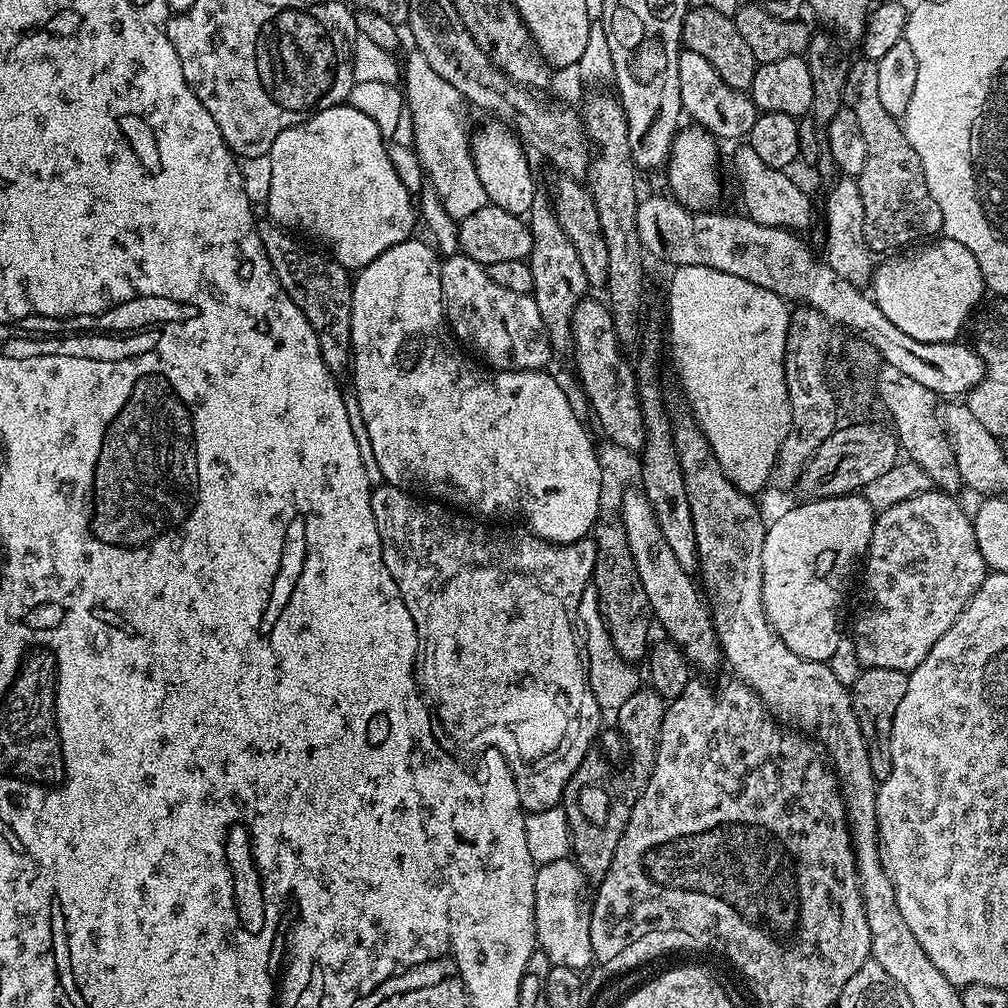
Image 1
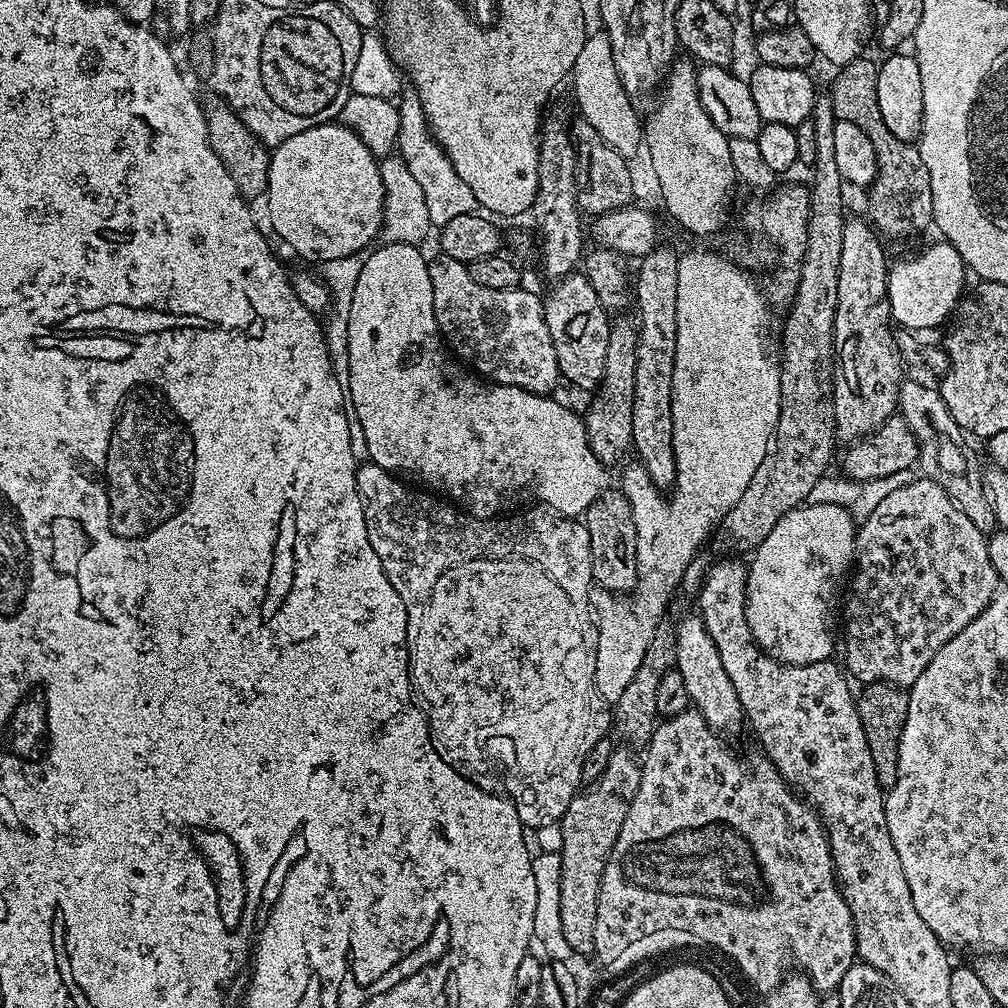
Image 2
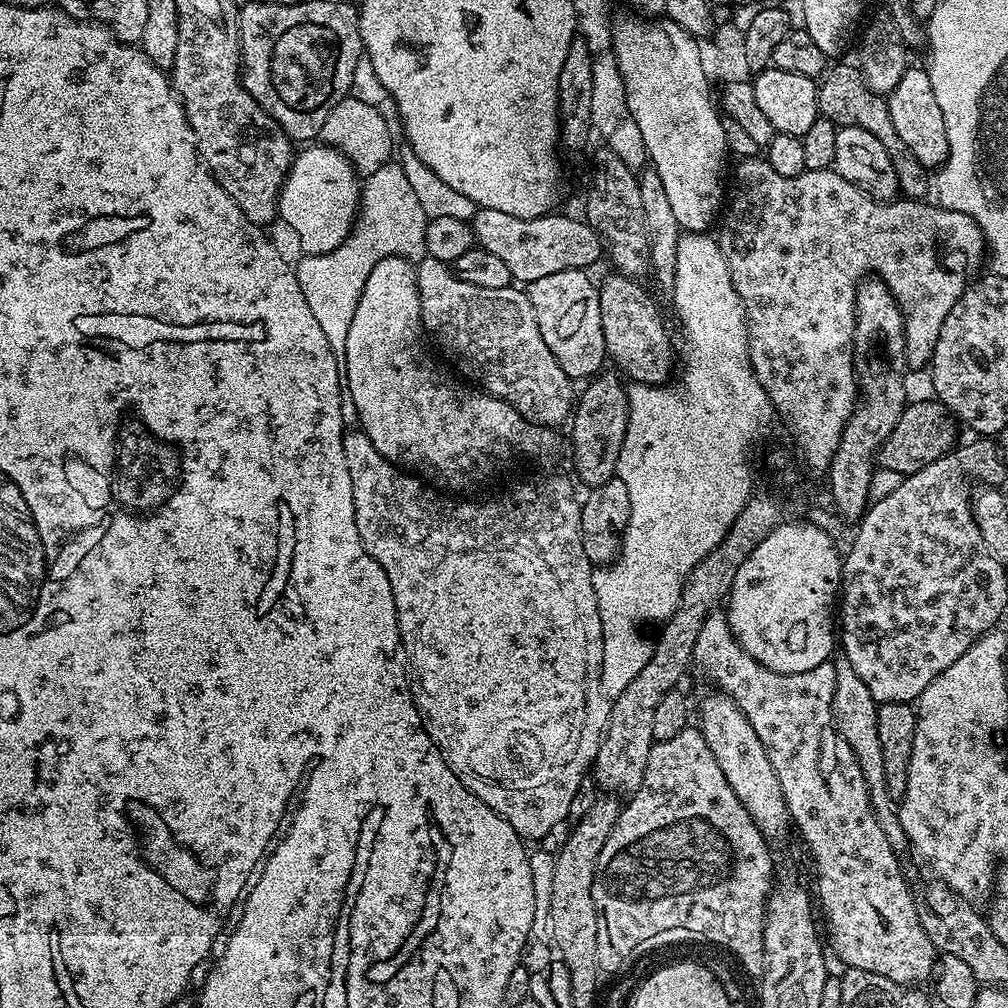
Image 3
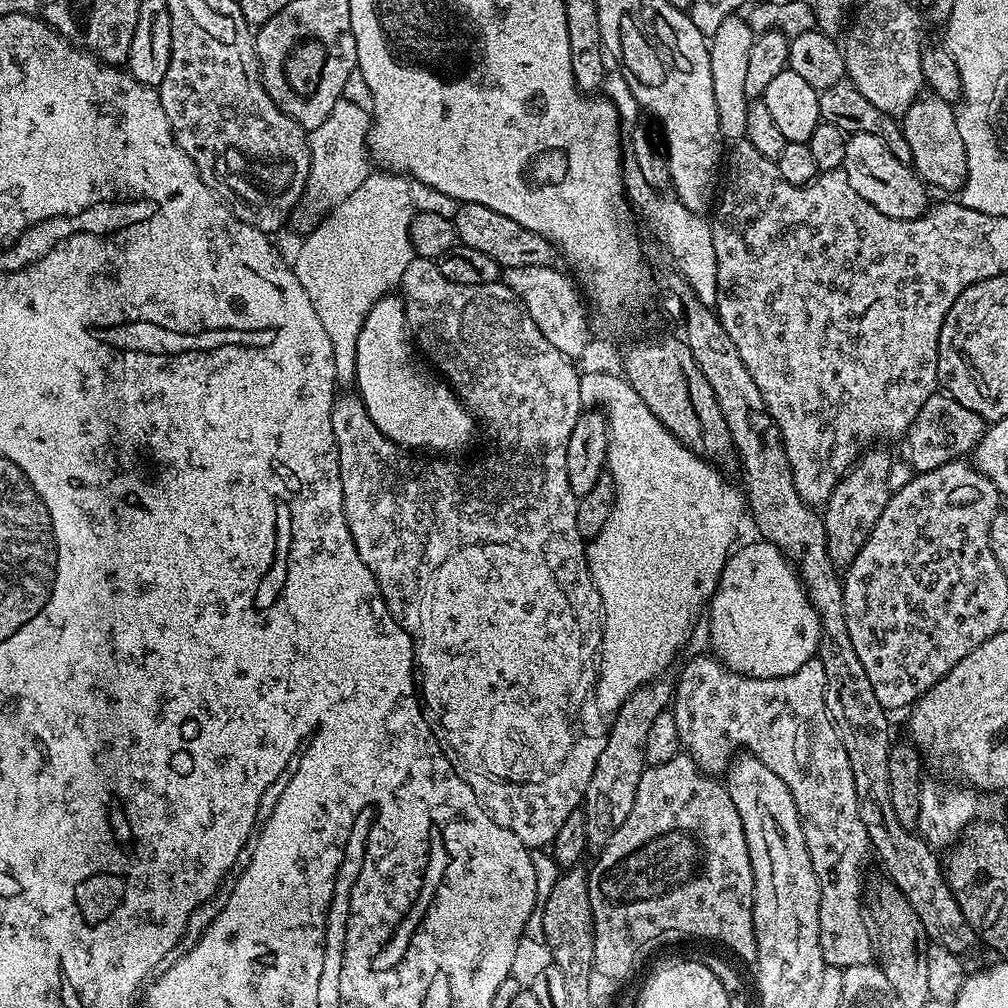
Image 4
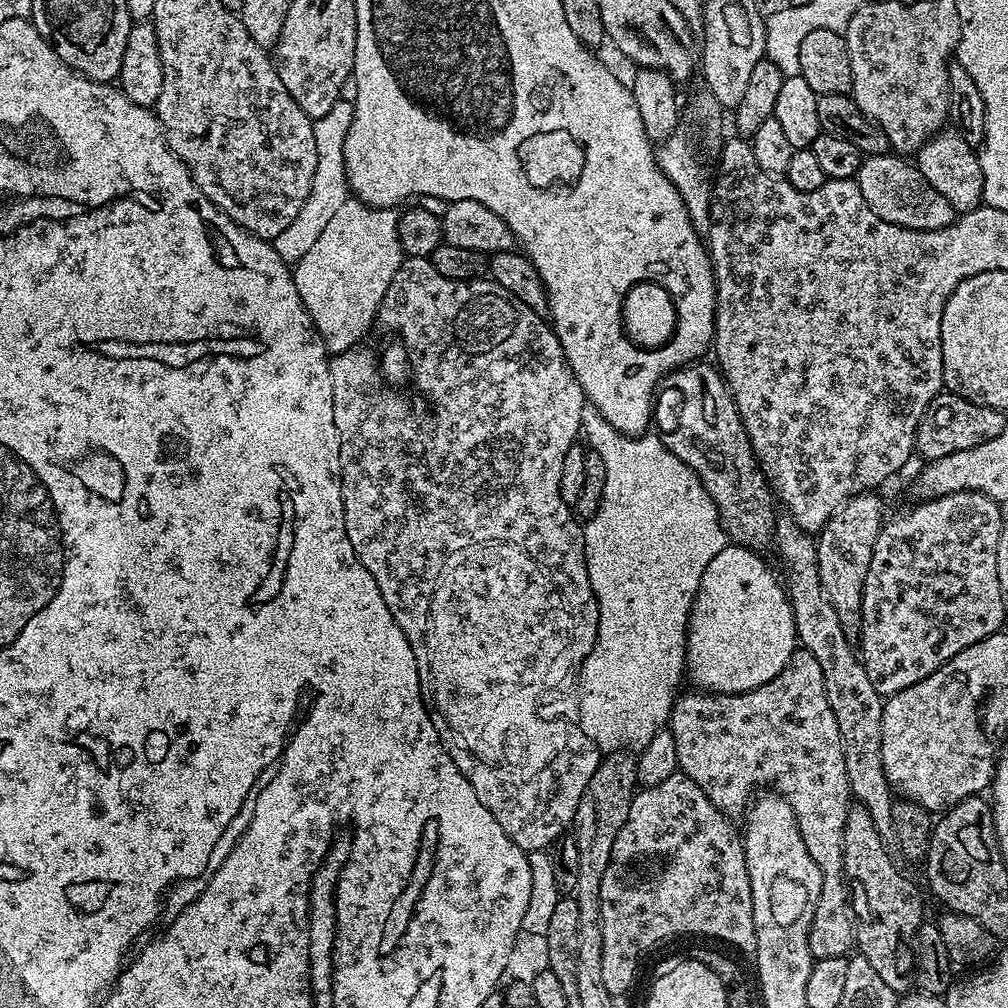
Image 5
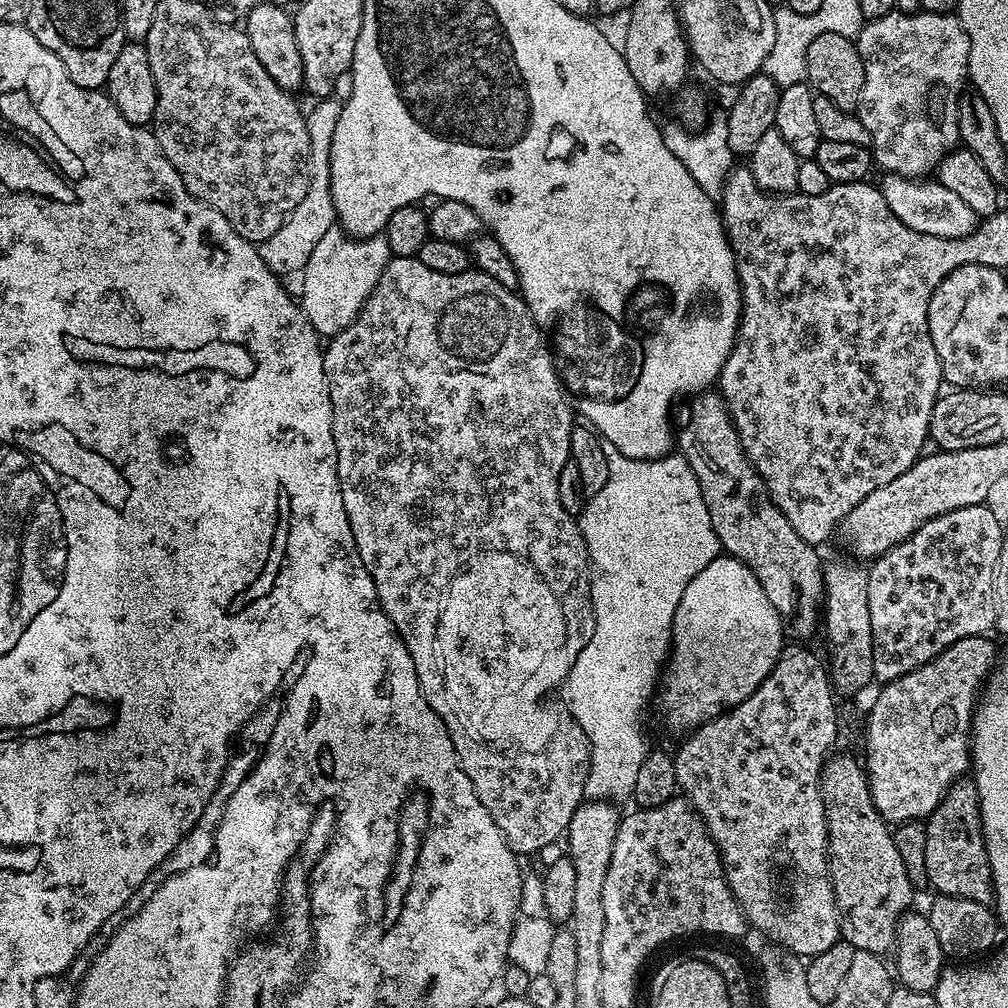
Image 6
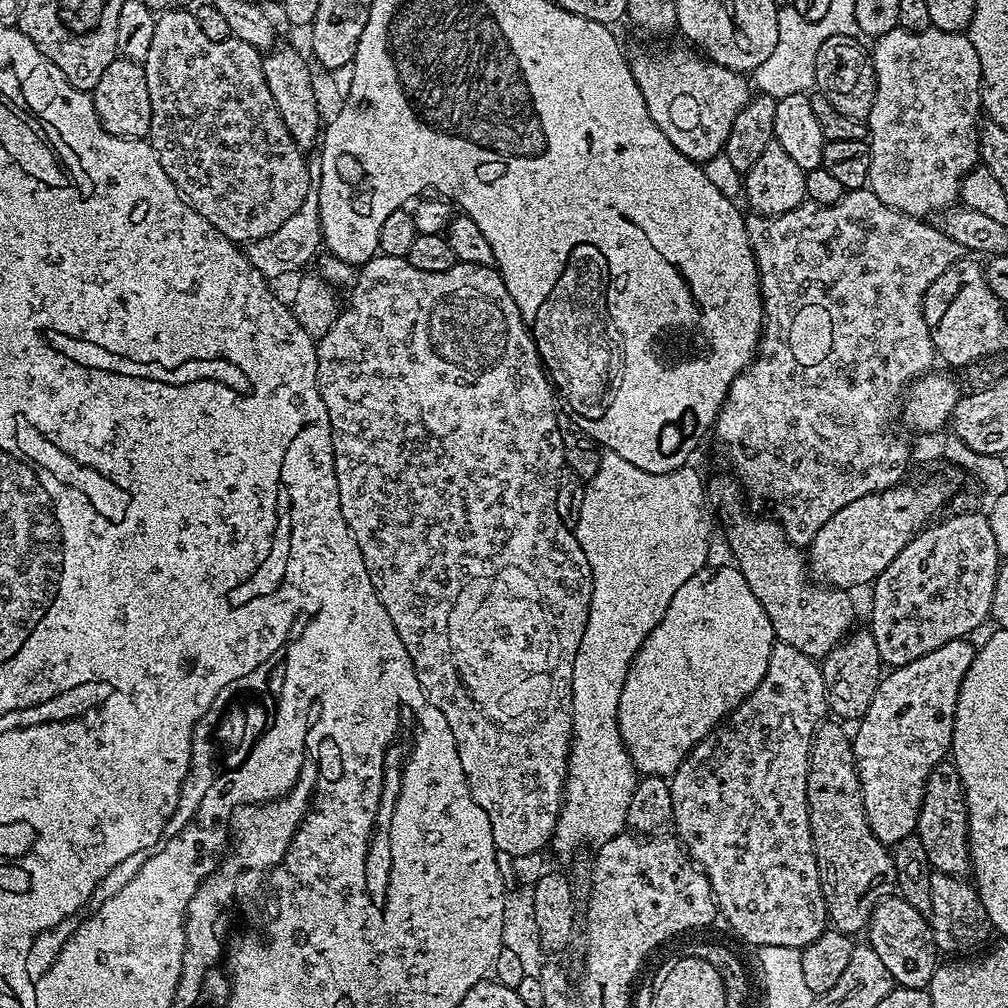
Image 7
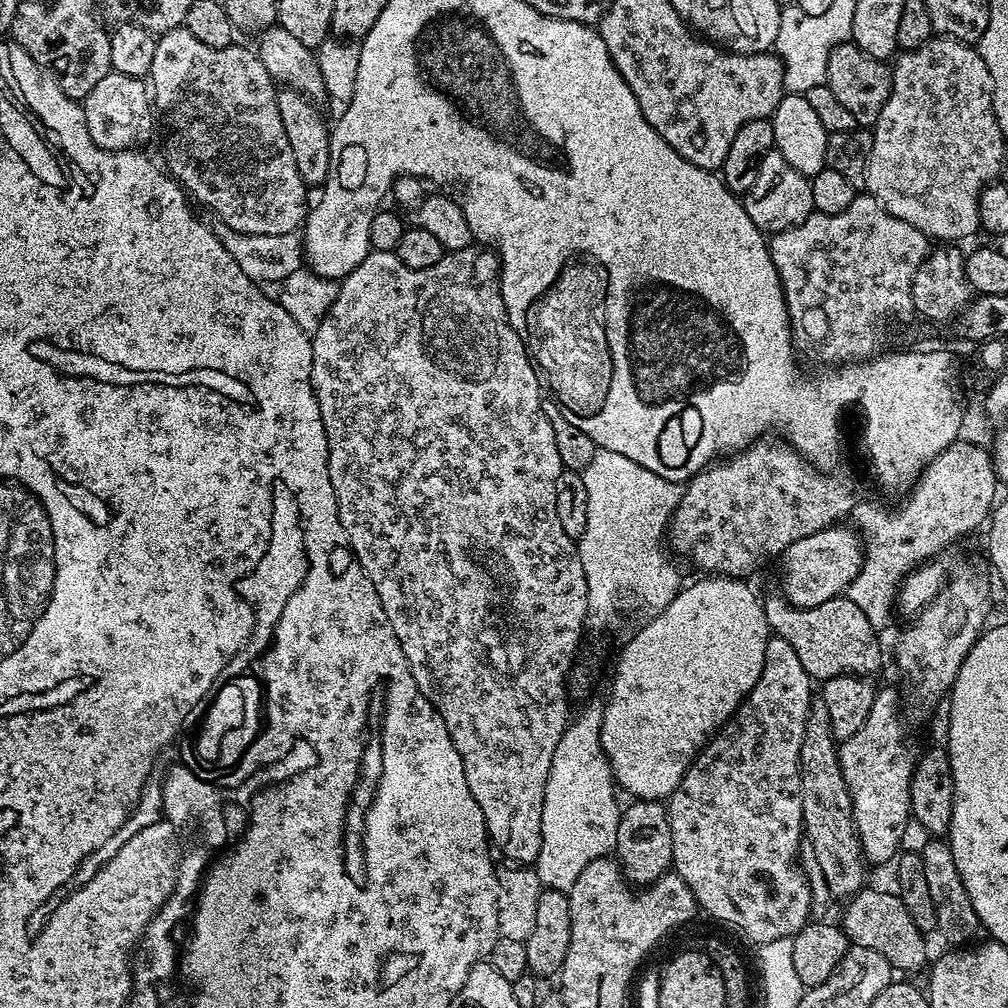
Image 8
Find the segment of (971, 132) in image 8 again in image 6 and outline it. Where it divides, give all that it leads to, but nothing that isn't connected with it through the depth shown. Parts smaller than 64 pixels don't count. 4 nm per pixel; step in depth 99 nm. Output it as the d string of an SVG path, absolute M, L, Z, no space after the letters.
M887 12L867 21L854 40L864 63L864 81L856 115L862 126L870 130L870 151L877 169L890 176L905 176L911 180L928 178L943 160L956 151L958 134L958 102L966 91L970 38L960 24L959 15L946 12Z

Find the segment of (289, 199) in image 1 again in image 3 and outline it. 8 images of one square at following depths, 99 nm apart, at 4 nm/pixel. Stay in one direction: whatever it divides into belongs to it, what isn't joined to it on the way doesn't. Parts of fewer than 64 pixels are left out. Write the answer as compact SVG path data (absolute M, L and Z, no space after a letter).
M323 142L313 143L311 146L295 153L292 164L288 167L288 176L280 191L279 219L284 219L284 224L296 235L300 243L300 252L305 256L317 256L326 254L339 246L350 233L356 223L356 213L360 211L361 181L353 164L341 154L337 148L329 148Z

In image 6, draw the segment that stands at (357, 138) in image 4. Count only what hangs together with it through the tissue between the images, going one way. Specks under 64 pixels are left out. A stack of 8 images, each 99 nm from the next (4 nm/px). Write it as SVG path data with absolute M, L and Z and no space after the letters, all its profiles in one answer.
M320 98L315 101L312 109L307 109L304 121L306 134L310 134L310 162L308 163L308 185L306 198L294 206L294 210L270 234L270 238L259 241L258 247L262 262L274 275L287 278L303 273L306 262L310 262L310 254L318 247L319 240L336 223L336 211L330 194L330 142L334 142L334 126L338 126L338 118L342 104L335 98Z

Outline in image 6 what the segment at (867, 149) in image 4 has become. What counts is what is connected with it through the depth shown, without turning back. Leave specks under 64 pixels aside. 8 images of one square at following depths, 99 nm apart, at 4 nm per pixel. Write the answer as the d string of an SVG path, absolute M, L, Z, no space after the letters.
M885 175L884 181L879 181L878 187L886 206L894 210L894 218L910 230L918 230L922 234L934 234L934 238L966 238L976 229L978 218L958 194L946 190L935 179L921 178L911 180L905 176Z

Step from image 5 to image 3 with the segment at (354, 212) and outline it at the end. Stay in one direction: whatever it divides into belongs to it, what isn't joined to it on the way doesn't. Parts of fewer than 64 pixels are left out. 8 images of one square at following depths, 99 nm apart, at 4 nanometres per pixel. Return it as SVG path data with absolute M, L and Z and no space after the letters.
M389 162L374 170L374 174L363 177L360 211L356 213L352 233L326 254L301 255L300 261L295 261L298 286L302 286L302 294L306 294L310 311L314 313L322 334L326 334L326 342L330 342L330 350L334 350L334 358L338 362L340 404L354 400L350 394L350 377L346 375L346 337L350 331L350 322L354 319L354 310L358 310L358 298L362 298L362 288L382 258L401 256L404 260L419 262L428 255L428 221L400 164Z

